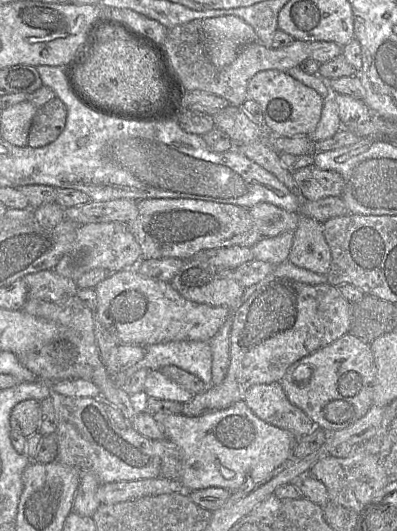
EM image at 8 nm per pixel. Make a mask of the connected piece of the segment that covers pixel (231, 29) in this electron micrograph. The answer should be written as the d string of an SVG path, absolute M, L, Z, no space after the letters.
M220 16L200 21L208 58L216 68L230 65L240 50L258 42L254 29L236 16Z

